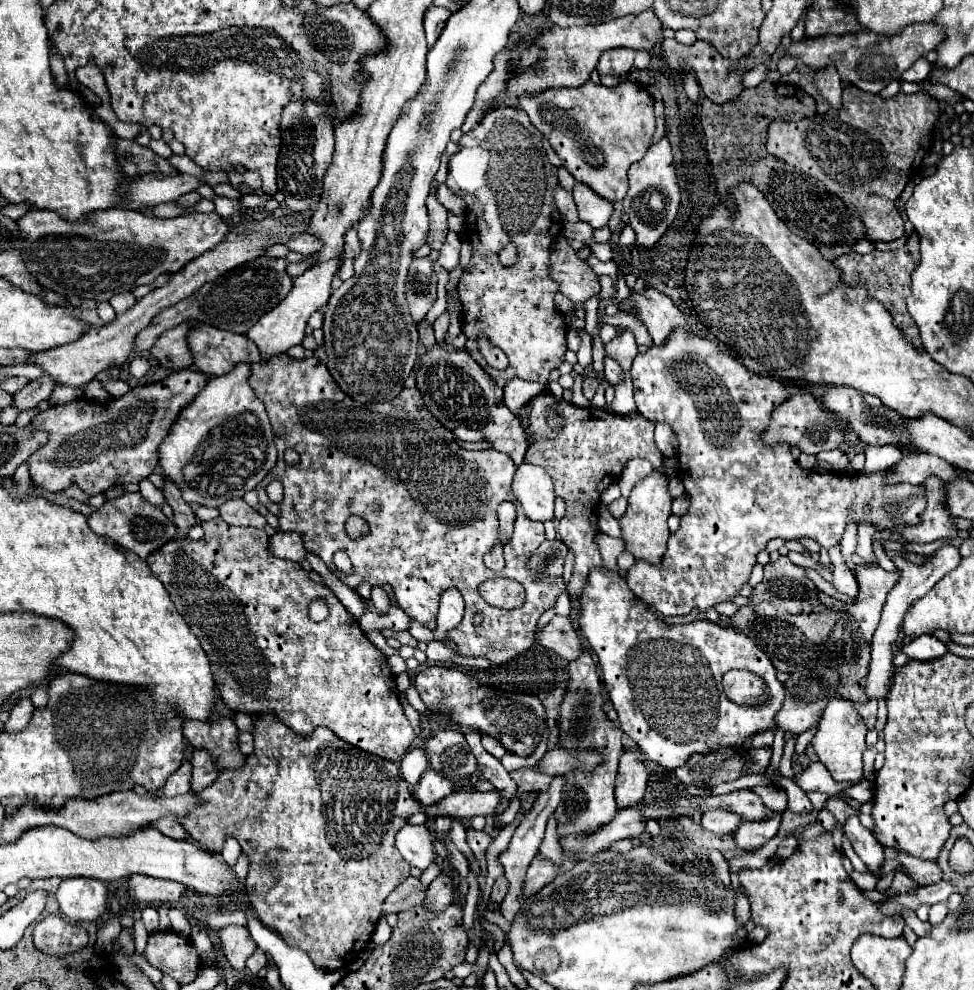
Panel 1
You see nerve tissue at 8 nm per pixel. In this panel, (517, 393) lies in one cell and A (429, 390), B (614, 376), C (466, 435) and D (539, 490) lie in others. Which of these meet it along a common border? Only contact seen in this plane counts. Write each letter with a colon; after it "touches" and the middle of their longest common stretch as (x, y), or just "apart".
A: touches (506, 405)
B: apart
C: apart
D: apart

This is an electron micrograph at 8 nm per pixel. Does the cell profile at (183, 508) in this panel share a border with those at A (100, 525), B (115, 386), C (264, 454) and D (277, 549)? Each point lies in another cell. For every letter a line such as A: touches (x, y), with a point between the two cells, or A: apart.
A: touches (175, 525)
B: apart
C: touches (179, 491)
D: apart

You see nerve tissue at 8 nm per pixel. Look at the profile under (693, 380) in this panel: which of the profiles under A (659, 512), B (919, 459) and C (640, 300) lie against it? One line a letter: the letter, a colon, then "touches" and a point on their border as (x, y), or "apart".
A: touches (662, 554)
B: touches (901, 481)
C: touches (670, 334)

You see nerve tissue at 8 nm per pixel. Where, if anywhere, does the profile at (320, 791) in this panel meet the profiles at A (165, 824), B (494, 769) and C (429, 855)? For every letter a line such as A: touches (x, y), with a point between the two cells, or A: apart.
A: touches (184, 827)
B: touches (499, 792)
C: touches (398, 848)

